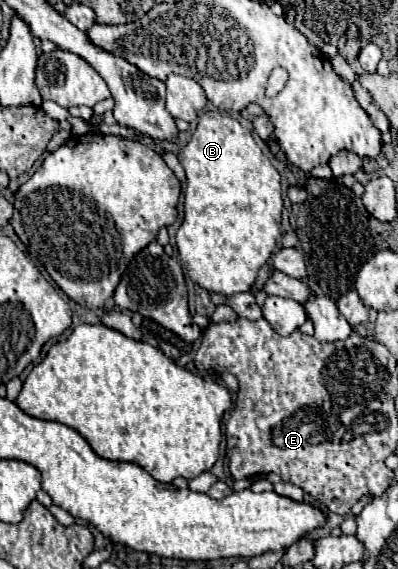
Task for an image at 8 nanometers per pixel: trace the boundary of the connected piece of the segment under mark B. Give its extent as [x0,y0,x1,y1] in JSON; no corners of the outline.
[177,111,281,295]

